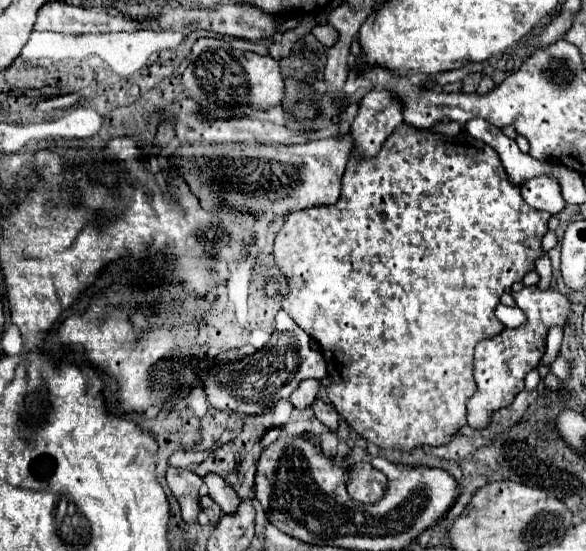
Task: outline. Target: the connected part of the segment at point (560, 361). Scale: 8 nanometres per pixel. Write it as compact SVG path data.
M556 358L556 362L550 366L550 372L554 374L554 376L558 376L560 380L562 378L568 378L568 374L570 374L570 364L564 360L564 358Z

